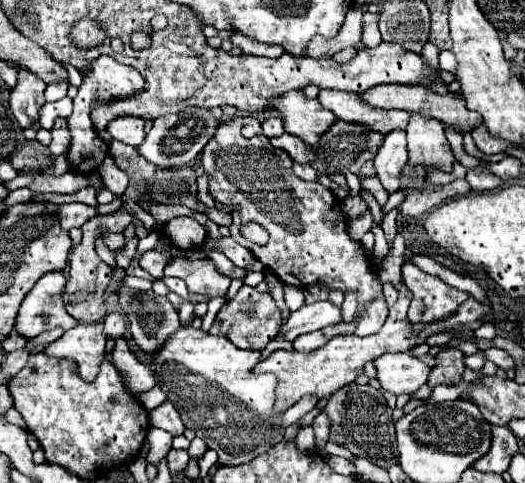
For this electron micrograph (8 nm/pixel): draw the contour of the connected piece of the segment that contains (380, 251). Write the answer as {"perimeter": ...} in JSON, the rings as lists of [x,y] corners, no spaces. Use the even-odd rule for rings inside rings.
{"perimeter":[[[374,226],[372,232],[374,232],[374,236],[376,236],[376,246],[374,246],[372,254],[374,254],[376,258],[384,258],[384,256],[388,254],[388,248],[390,248],[390,246],[388,246],[388,240],[384,238],[384,232],[382,232],[380,226]]]}

